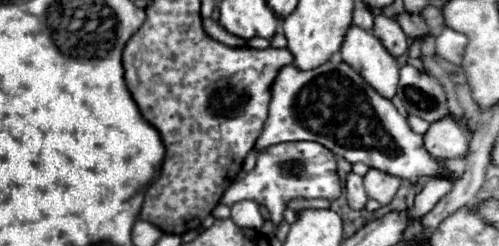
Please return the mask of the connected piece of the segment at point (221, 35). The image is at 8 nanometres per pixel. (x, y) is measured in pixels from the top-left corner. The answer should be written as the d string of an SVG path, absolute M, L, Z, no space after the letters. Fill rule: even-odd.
M206 18L204 20L204 30L214 38L214 40L218 40L218 42L222 42L222 44L226 44L226 46L246 46L246 42L242 40L242 38L238 38L238 36L232 36L230 32L226 32L216 20L212 20L212 18Z

